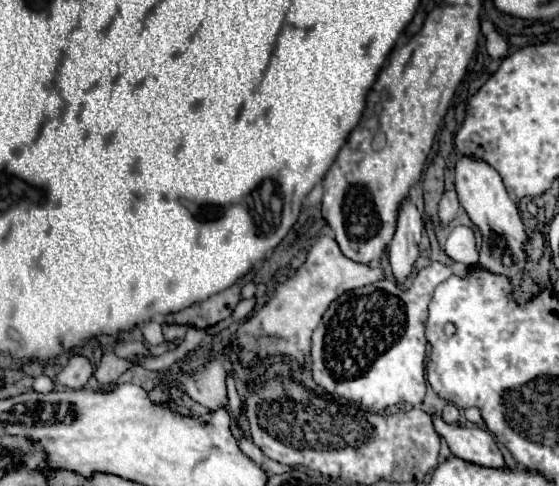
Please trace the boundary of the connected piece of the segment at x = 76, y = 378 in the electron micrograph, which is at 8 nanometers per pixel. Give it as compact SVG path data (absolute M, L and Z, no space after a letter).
M74 352L64 366L64 370L58 374L58 384L68 386L68 388L82 388L88 378L92 376L92 364L84 354Z

